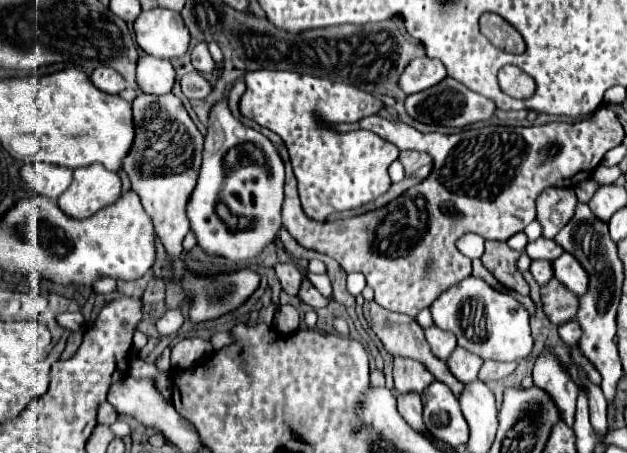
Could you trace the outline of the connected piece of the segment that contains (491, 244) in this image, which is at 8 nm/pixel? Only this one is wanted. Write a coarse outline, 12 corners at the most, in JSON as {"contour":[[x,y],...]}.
{"contour":[[486,241],[482,265],[506,287],[528,295],[518,251]]}

